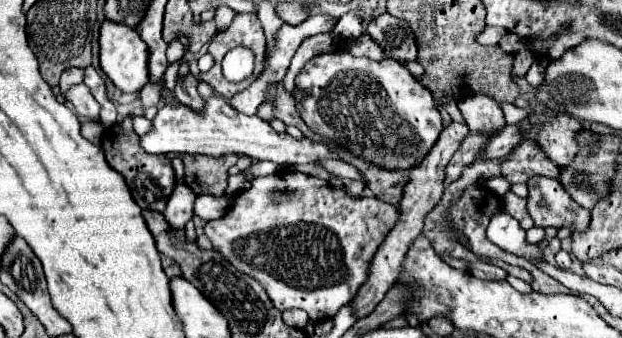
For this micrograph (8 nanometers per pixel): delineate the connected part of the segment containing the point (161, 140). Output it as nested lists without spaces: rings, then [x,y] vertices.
[[[221,96],[207,100],[207,108],[203,112],[195,112],[187,106],[163,106],[153,118],[153,126],[141,138],[141,148],[149,154],[207,154],[207,156],[225,156],[239,154],[255,160],[269,160],[275,164],[291,166],[291,164],[311,164],[325,158],[339,158],[325,142],[313,138],[295,140],[287,132],[279,134],[271,128],[267,120],[259,116],[247,116],[229,106],[229,102]]]

